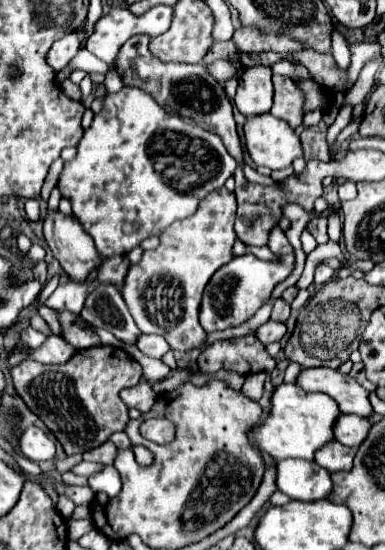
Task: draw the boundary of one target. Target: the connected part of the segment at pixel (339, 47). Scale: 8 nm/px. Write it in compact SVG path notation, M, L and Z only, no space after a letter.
M337 29L333 31L333 57L335 57L335 67L339 71L349 69L349 45Z

